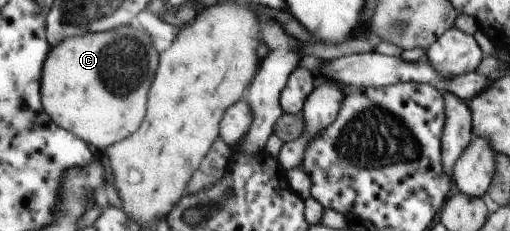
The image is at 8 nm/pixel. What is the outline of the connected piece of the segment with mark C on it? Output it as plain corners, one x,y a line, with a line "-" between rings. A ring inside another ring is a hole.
121,25
117,29
111,29
109,31
101,31
97,33
85,33
85,35
75,35
75,37
69,37
59,43
59,45
51,46
53,53
49,53
49,61
45,61
45,85
40,85
40,97
45,97
45,113
49,113
49,117
64,130
69,130
71,133
76,133
77,137
88,141
91,147
97,148
100,152
103,152
106,148
111,147
118,141
124,140
125,137
129,137
133,132
141,127
144,123
145,117
148,113
148,93
152,89
153,75
157,67
157,51
153,49
151,45
151,39
149,35
145,35
144,31
135,29
132,25

